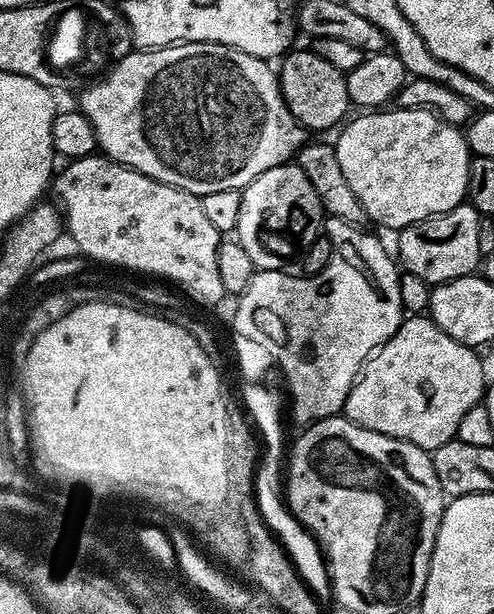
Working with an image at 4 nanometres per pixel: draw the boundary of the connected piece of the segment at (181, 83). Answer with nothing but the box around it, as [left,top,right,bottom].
[78,43,306,196]

